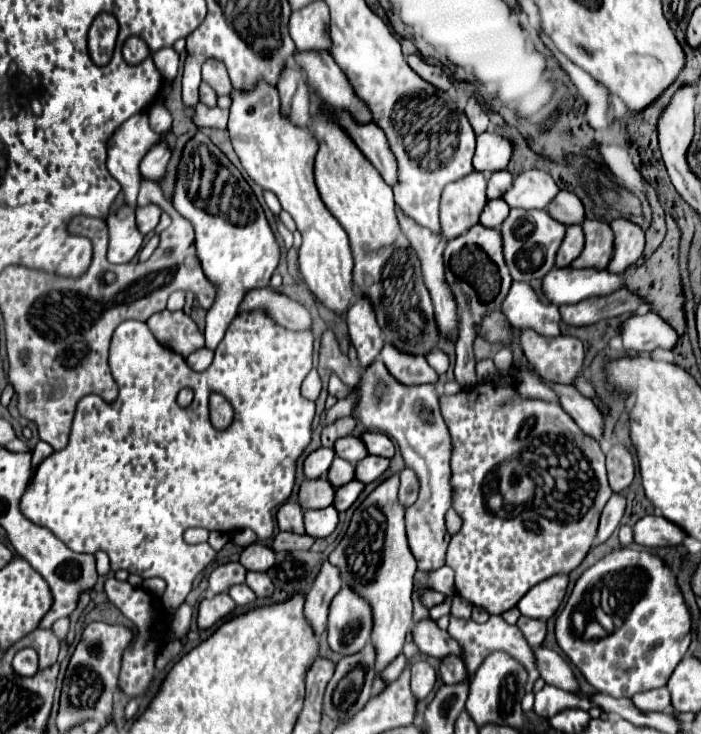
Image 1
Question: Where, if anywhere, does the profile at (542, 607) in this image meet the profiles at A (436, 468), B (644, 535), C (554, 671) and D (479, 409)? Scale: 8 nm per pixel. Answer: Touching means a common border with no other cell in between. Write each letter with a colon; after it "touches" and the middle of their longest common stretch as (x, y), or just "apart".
A: apart
B: apart
C: apart
D: touches (540, 583)

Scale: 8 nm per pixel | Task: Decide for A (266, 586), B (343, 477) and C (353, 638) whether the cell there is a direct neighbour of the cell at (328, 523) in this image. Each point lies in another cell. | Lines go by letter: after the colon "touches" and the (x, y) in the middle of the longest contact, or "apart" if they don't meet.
A: apart
B: apart
C: apart

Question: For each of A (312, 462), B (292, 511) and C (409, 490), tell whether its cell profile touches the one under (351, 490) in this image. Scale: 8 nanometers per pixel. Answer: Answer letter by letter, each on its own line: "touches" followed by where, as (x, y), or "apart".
A: apart
B: apart
C: apart

